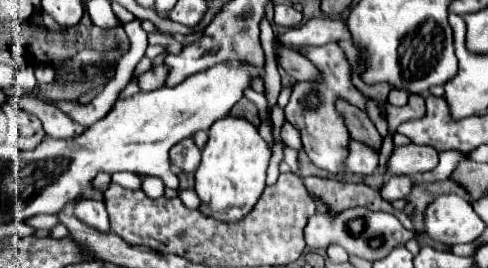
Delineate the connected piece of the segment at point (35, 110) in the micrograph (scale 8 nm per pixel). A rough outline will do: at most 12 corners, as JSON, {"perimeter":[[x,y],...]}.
{"perimeter":[[25,99],[29,113],[37,115],[49,137],[69,139],[83,127],[59,109]]}

